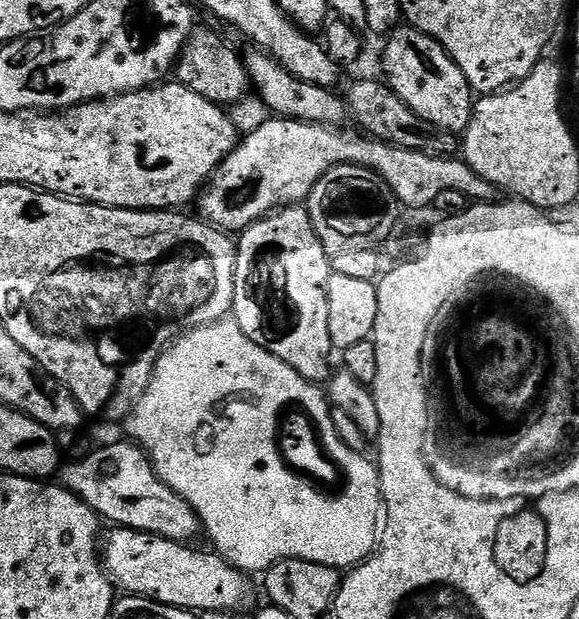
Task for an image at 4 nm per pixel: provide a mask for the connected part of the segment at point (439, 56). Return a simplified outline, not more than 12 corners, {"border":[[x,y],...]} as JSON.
{"border":[[395,27],[387,87],[423,121],[465,133],[476,99],[428,33]]}

